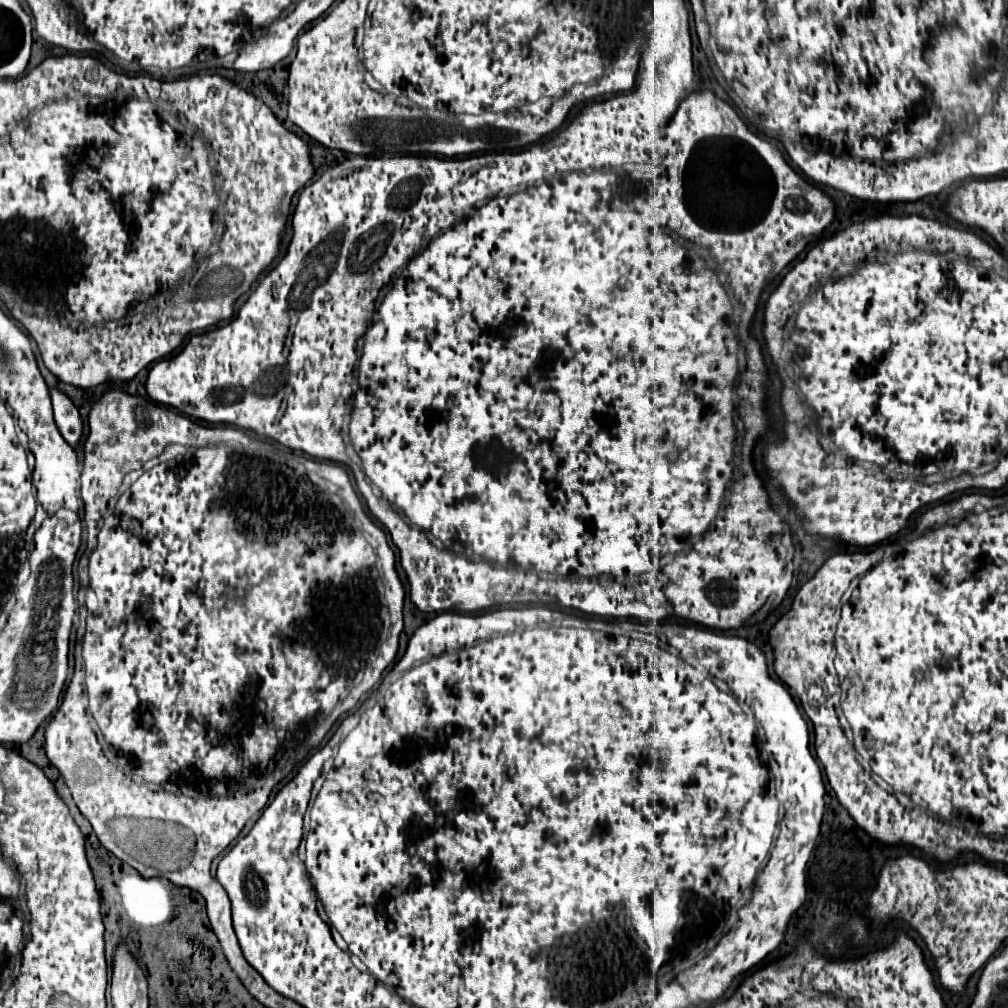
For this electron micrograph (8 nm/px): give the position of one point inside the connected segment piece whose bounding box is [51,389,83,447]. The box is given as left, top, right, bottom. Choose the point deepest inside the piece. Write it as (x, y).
(68, 419)

